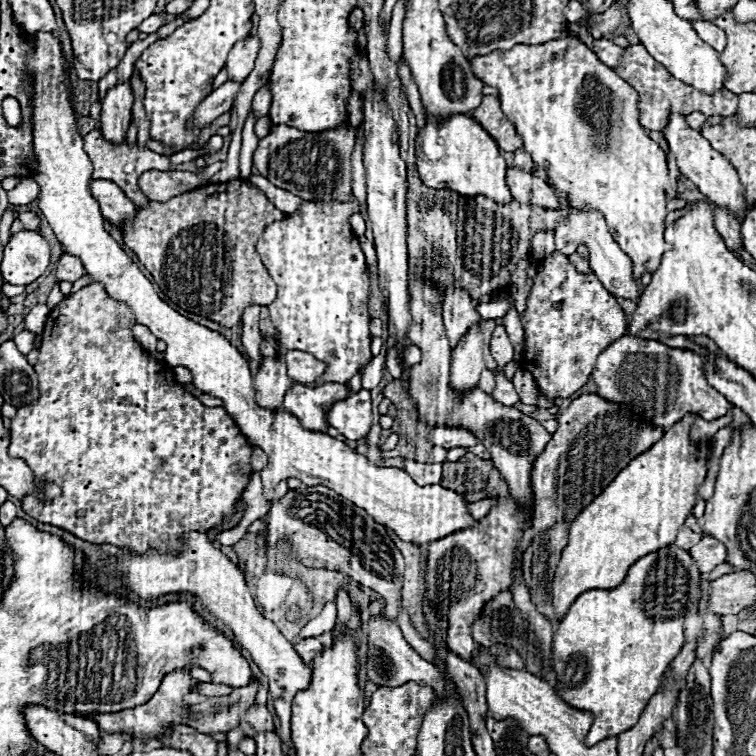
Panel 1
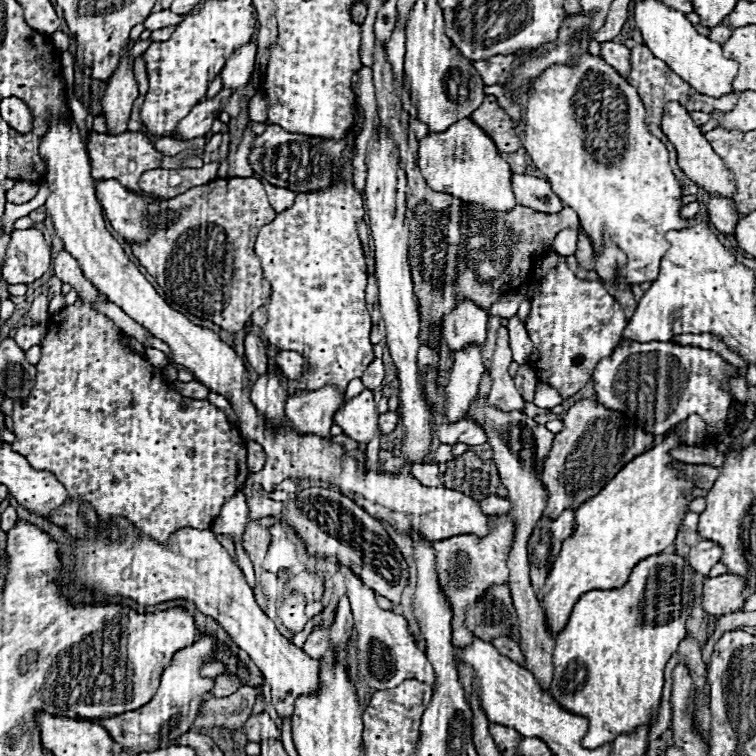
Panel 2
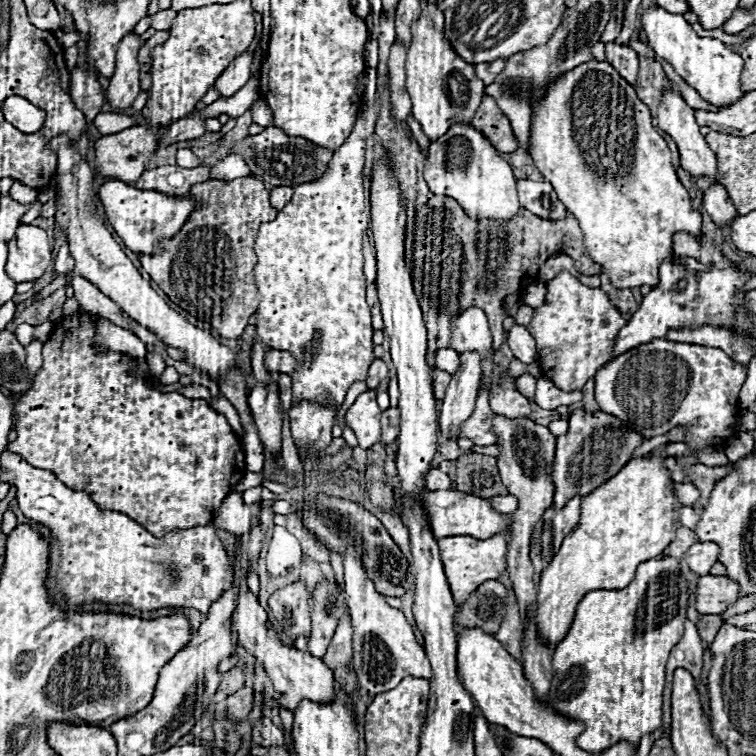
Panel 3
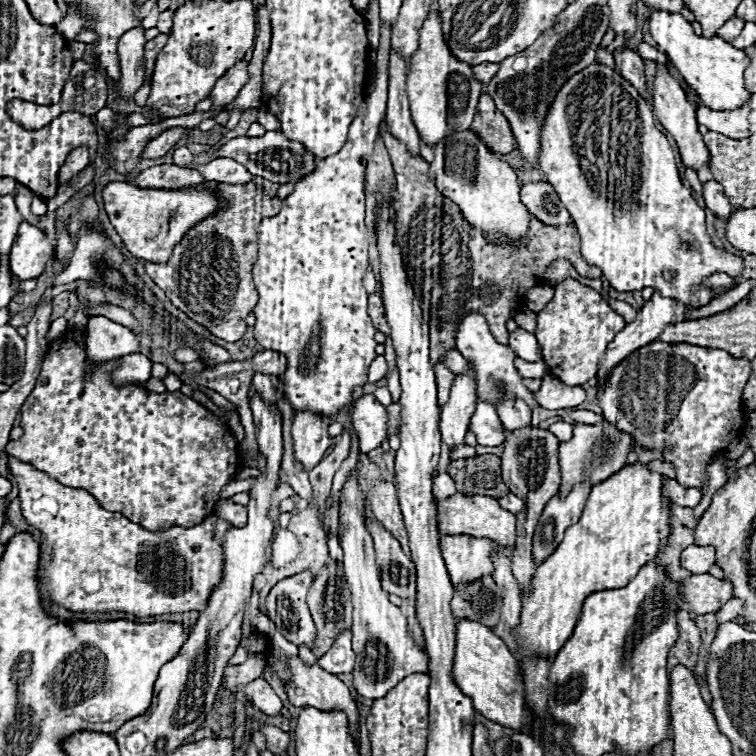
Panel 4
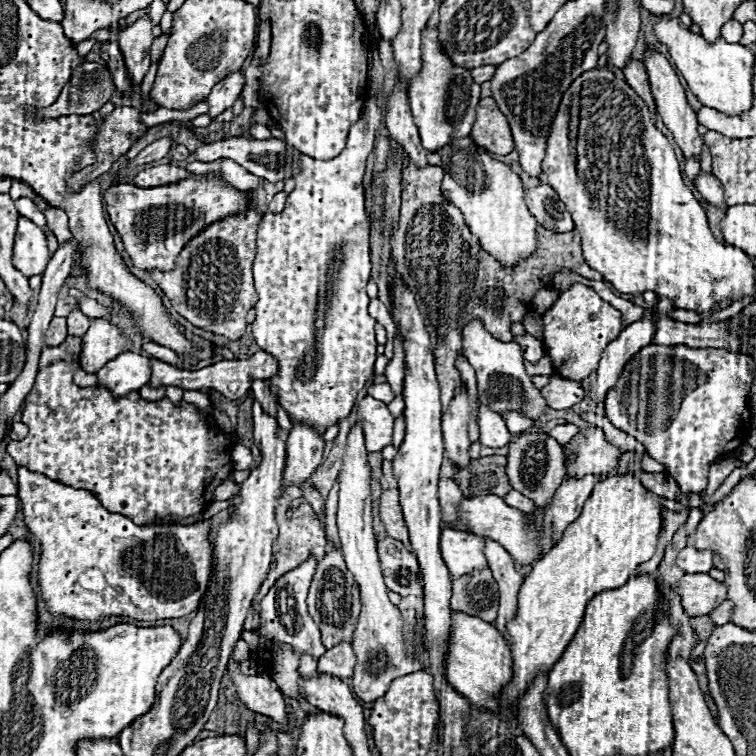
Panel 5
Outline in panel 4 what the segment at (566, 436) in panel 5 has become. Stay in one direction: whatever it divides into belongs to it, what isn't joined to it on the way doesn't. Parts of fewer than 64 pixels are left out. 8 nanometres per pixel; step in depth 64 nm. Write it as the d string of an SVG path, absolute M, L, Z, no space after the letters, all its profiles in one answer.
M556 422L556 424L552 424L548 430L550 430L560 442L564 442L564 440L568 440L568 438L572 436L572 424L568 424L568 422Z

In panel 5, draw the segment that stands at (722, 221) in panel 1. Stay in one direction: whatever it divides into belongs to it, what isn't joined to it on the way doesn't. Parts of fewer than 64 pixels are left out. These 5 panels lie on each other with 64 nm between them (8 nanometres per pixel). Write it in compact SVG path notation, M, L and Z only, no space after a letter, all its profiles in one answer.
M698 174L698 180L696 180L696 188L700 190L700 194L716 208L722 208L726 210L726 202L724 202L724 190L722 190L722 184L712 176L712 174Z

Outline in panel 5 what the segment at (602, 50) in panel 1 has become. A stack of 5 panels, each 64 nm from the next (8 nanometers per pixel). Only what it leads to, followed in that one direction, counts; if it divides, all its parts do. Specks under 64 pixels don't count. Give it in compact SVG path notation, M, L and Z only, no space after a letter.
M630 58L628 64L622 68L622 74L626 78L626 82L636 90L636 94L648 104L648 108L652 108L652 112L656 110L654 106L654 98L650 94L650 84L648 84L648 74L646 74L646 68L640 60L634 60Z

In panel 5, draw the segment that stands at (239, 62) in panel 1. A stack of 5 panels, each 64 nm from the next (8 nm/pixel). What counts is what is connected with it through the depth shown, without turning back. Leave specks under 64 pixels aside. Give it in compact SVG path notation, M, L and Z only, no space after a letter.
M236 70L232 74L228 74L224 80L220 80L212 92L208 94L206 102L210 106L208 116L216 118L218 114L222 114L226 108L232 108L232 104L238 100L240 92L244 88L244 72Z

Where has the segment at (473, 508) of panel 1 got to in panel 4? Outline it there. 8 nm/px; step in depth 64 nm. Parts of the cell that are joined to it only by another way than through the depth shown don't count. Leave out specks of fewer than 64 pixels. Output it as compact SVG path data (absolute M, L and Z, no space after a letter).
M508 494L508 496L504 496L504 498L498 498L498 504L500 504L504 510L512 512L512 514L516 514L516 512L520 512L520 510L524 508L524 502L522 502L518 496L514 496L514 494Z

